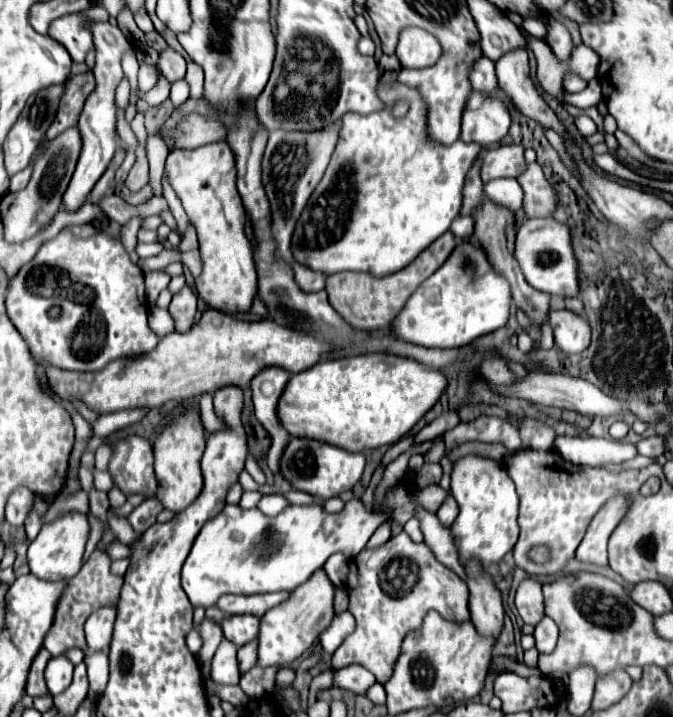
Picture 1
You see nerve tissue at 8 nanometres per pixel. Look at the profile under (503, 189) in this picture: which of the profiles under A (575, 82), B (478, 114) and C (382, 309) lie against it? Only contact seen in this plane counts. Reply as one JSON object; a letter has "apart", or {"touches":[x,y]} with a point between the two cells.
{"A":"apart","B":"apart","C":"apart"}

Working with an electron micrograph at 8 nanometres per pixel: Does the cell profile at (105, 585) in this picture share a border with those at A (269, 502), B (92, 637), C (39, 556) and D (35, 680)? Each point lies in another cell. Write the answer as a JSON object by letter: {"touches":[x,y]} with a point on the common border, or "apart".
{"A":"apart","B":{"touches":[86,621]},"C":{"touches":[77,572]},"D":{"touches":[47,651]}}

